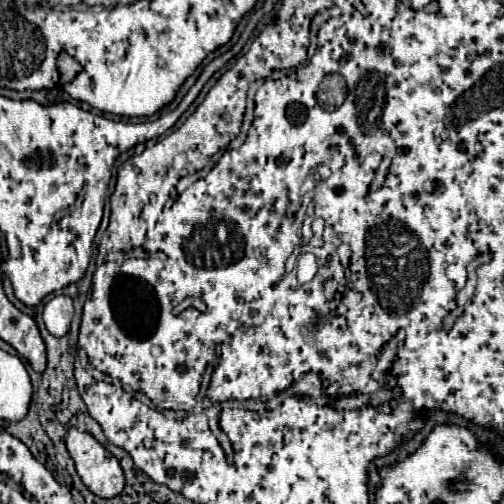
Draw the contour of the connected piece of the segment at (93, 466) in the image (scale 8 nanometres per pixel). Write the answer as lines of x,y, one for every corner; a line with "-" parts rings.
72,427
66,435
66,449
82,483
96,497
110,499
122,493
124,473
118,459
106,451
90,433

